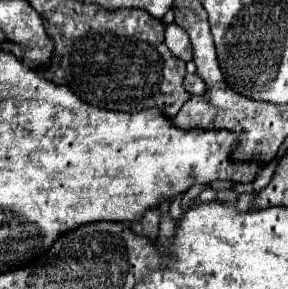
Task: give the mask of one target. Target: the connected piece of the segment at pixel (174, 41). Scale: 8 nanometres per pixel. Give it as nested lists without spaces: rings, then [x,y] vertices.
[[[177,25],[177,27],[171,27],[171,29],[165,29],[165,45],[179,59],[183,59],[183,61],[193,59],[193,47],[191,47],[189,35],[183,27]]]

